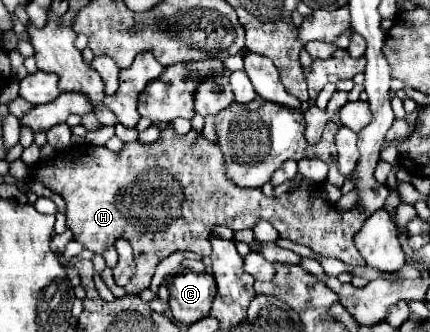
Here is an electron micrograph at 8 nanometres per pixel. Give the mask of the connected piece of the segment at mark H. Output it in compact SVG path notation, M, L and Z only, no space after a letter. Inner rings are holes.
M166 127L160 141L152 145L142 145L140 141L126 143L118 153L86 143L74 145L64 153L56 153L50 161L34 165L30 179L40 181L44 187L58 193L66 201L68 227L74 233L74 241L82 243L86 249L102 255L104 249L116 239L126 239L132 245L136 261L132 283L138 283L138 289L148 289L154 267L176 251L194 251L206 257L210 231L216 225L230 229L250 229L262 219L270 221L282 239L306 245L322 257L334 257L352 267L366 265L354 247L354 235L360 231L366 219L360 209L352 207L350 211L342 213L338 207L324 201L320 185L312 185L312 181L302 181L300 191L294 191L290 197L266 197L260 189L236 189L236 185L224 177L224 157L218 143L210 143L202 133L196 131L190 131L186 137L178 137L172 127Z

